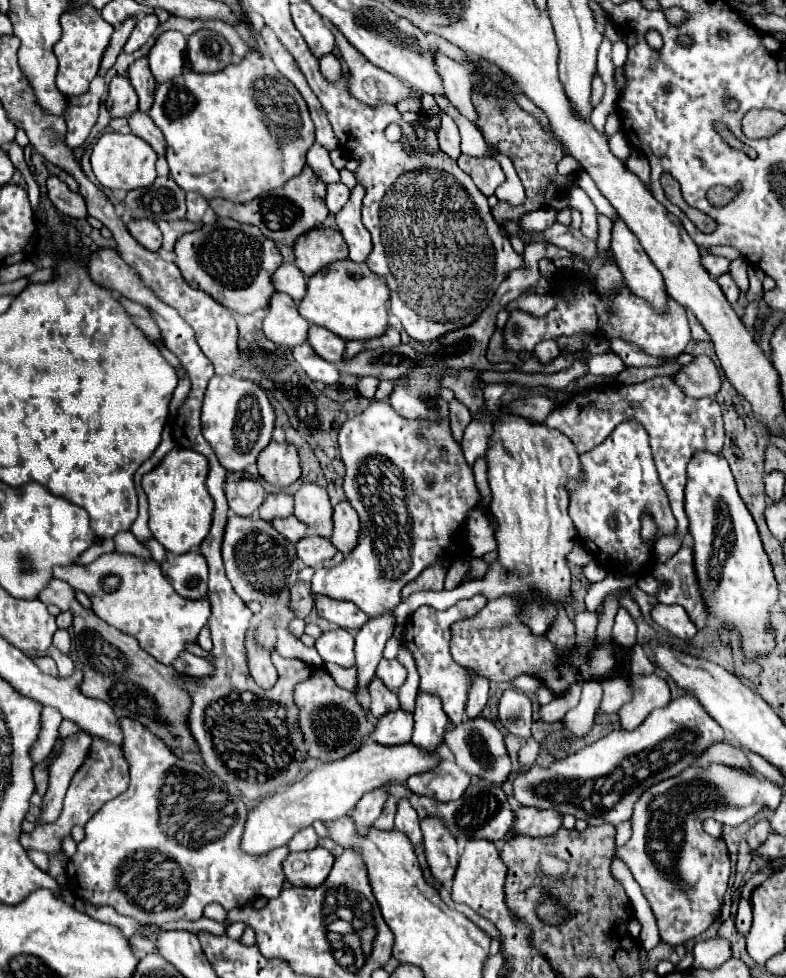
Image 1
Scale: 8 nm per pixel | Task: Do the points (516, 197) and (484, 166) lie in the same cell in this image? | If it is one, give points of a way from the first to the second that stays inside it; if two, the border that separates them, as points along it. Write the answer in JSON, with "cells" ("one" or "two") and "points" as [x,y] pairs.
{"cells":"two","points":[[490,155],[498,161],[505,173],[505,182],[496,189],[495,194]]}

